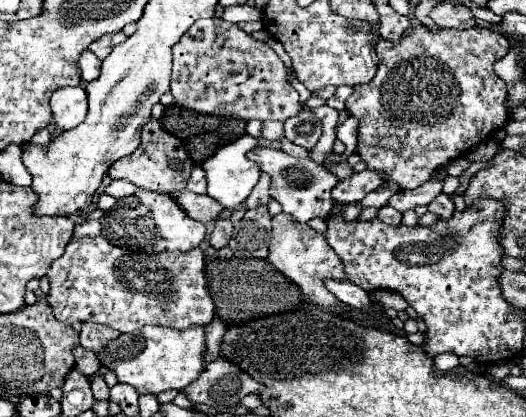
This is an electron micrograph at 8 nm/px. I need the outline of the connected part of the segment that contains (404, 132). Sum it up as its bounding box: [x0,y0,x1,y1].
[346,26,510,190]

